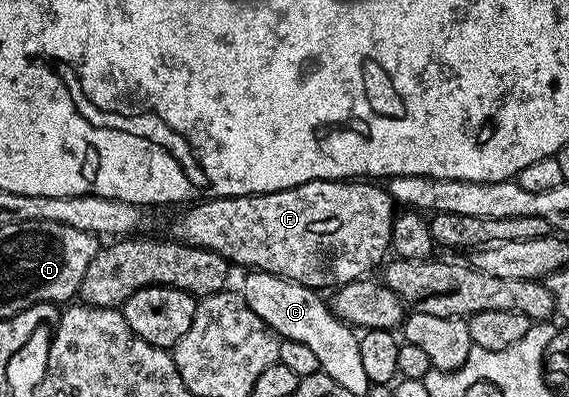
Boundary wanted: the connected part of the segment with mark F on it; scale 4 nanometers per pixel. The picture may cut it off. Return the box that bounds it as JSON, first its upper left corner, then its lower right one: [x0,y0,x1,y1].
[170,180,397,292]

